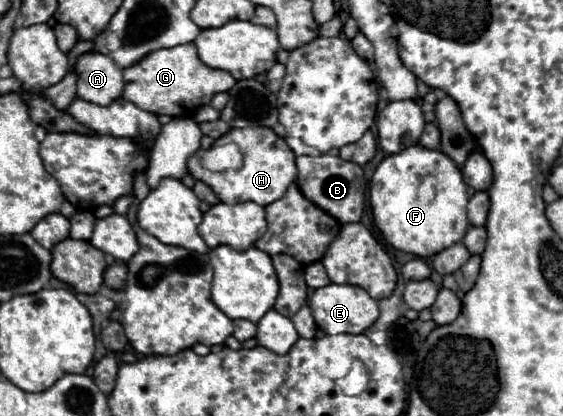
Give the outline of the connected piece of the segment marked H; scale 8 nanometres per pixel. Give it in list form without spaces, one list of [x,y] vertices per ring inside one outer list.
[[[231,128],[225,136],[215,140],[215,146],[223,146],[223,144],[229,144],[229,142],[235,142],[245,154],[243,166],[239,170],[227,170],[227,172],[209,172],[209,170],[205,170],[199,164],[201,150],[195,152],[187,162],[189,174],[195,180],[203,180],[207,186],[211,186],[221,202],[237,204],[237,202],[251,200],[259,206],[267,206],[267,204],[279,200],[285,194],[287,186],[297,178],[293,150],[271,128]]]

